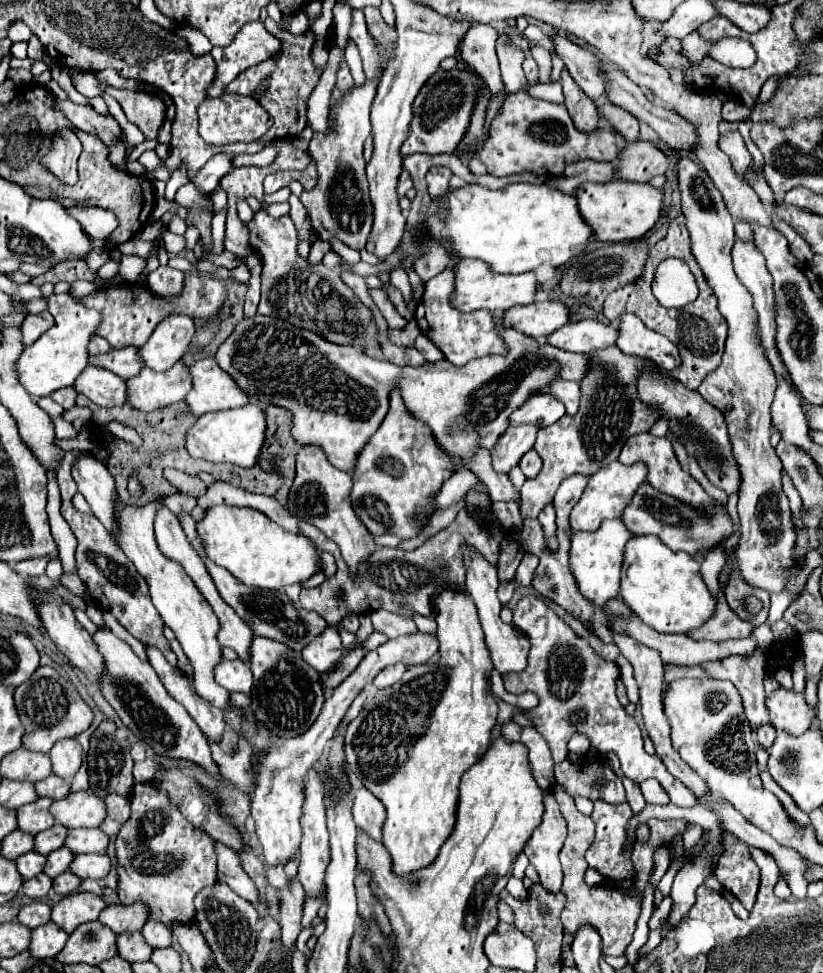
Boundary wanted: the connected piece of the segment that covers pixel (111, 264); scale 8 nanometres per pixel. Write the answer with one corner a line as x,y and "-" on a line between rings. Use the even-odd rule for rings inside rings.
109,259
101,269
98,270
98,275
103,279
111,279
119,273
119,261

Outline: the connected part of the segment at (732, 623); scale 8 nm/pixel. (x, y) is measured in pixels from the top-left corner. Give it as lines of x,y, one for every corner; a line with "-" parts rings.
719,587
717,593
717,611
703,629
693,629
689,637
705,639
705,641
727,641
727,639
739,639
739,637
751,637
755,625
751,621
745,621
737,617
737,613
727,605
725,601
725,589

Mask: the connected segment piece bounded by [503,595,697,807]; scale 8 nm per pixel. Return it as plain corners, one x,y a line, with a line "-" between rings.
537,595
523,597
517,603
517,607
513,609
513,623
529,637
531,651
529,665
523,673
509,673
507,677
503,677
505,689
517,695
533,691
539,697
539,705
529,715
535,721
535,729
539,729
539,733
547,739
555,763
563,761
563,757
567,755
567,741
571,739
571,735
581,731
591,739
591,745
599,753
613,751
619,757
625,777
637,783
649,777
657,777
671,803
679,807
697,805
695,795
679,779
671,777
663,761
657,755
645,753
643,737
635,719
625,711
615,695
615,679
621,671
617,663
599,659
593,649
581,637
577,637
571,627
565,625

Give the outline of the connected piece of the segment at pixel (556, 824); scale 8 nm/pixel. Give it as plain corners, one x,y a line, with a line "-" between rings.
547,789
545,791
545,815
543,823
531,839
527,841
523,853
529,857
531,865
537,869
539,879
543,889
547,891
559,891
563,873
561,873
561,863
559,863
559,851
565,841
565,819
559,813
559,805
553,799
553,793

